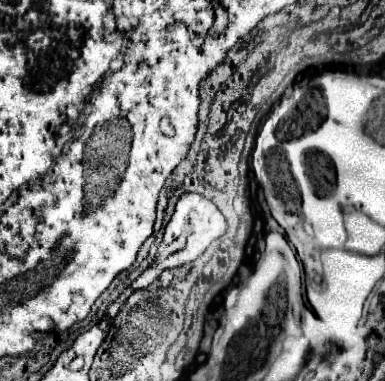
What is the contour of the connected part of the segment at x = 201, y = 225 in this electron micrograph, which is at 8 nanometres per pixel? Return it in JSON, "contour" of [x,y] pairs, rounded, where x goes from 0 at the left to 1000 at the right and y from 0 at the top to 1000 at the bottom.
{"contour":[[[473,509],[473,514],[462,520],[462,530],[457,530],[457,551],[452,551],[452,562],[447,562],[442,583],[431,588],[431,609],[426,609],[426,625],[421,625],[421,635],[416,635],[416,646],[410,646],[410,672],[405,672],[405,682],[400,682],[400,688],[395,688],[395,693],[390,693],[390,698],[384,698],[384,703],[379,703],[379,709],[374,709],[374,714],[369,714],[369,719],[364,719],[364,724],[358,724],[358,730],[353,730],[353,735],[348,735],[348,740],[343,740],[343,745],[338,745],[338,751],[322,761],[322,766],[317,766],[306,785],[294,793],[294,822],[288,827],[278,827],[273,822],[273,827],[301,829],[343,766],[353,766],[353,761],[369,761],[369,756],[384,756],[384,751],[395,745],[395,735],[405,735],[405,730],[410,730],[410,724],[416,724],[416,719],[421,719],[431,703],[462,703],[462,698],[478,698],[478,693],[494,693],[494,688],[504,688],[504,682],[509,682],[509,677],[514,677],[514,672],[519,672],[519,667],[525,667],[525,661],[530,661],[530,656],[535,656],[535,651],[540,651],[540,646],[545,646],[545,640],[551,640],[561,625],[571,625],[582,609],[587,609],[587,577],[582,577],[582,567],[571,562],[571,551],[566,551],[566,546],[561,546],[561,541],[556,541],[556,535],[551,535],[540,520],[530,520],[530,514],[519,514],[519,509]]]}

